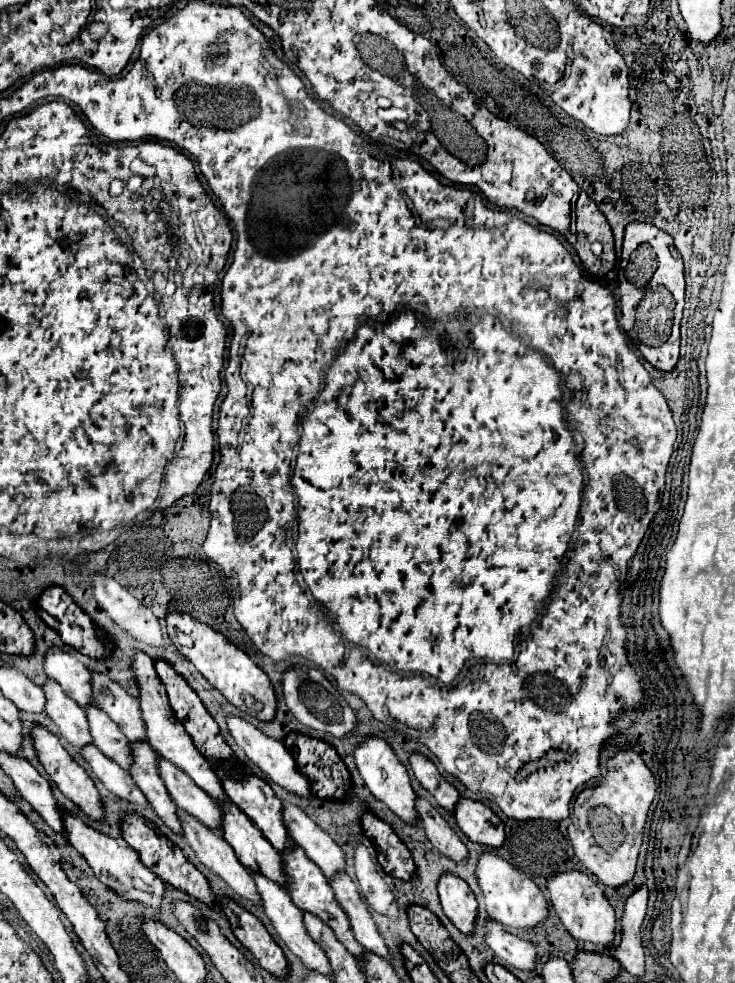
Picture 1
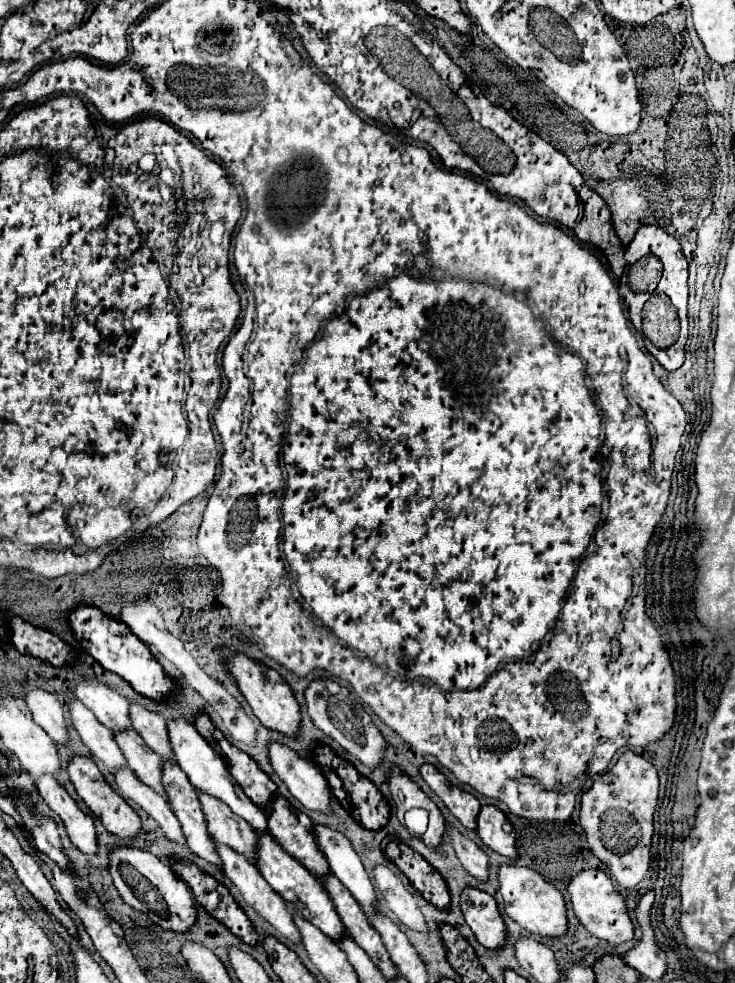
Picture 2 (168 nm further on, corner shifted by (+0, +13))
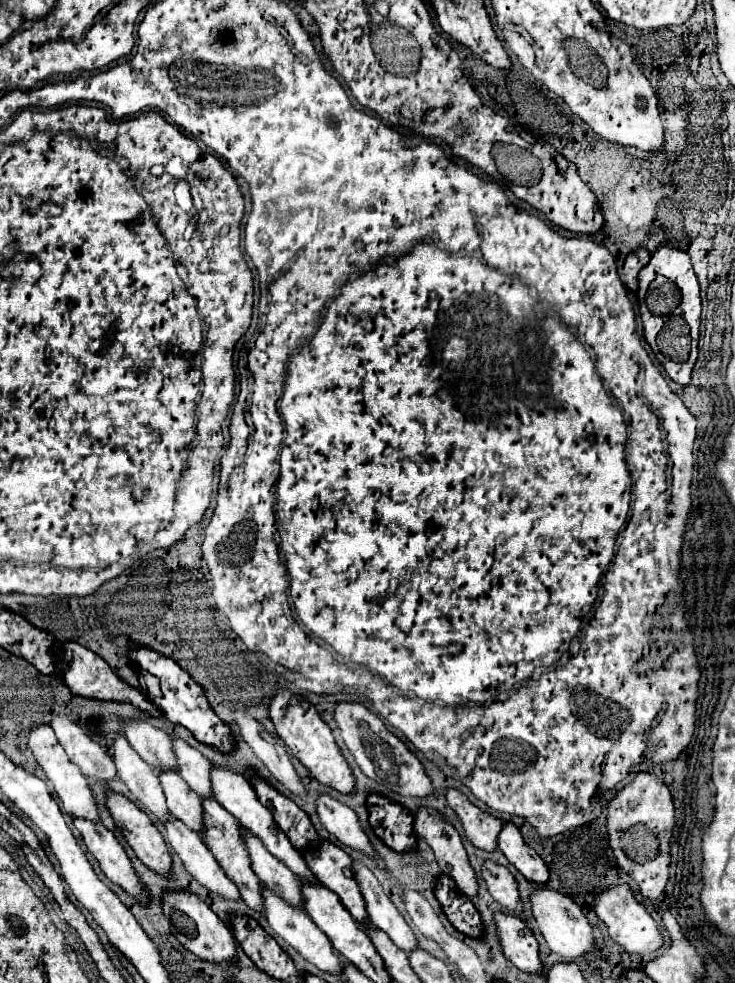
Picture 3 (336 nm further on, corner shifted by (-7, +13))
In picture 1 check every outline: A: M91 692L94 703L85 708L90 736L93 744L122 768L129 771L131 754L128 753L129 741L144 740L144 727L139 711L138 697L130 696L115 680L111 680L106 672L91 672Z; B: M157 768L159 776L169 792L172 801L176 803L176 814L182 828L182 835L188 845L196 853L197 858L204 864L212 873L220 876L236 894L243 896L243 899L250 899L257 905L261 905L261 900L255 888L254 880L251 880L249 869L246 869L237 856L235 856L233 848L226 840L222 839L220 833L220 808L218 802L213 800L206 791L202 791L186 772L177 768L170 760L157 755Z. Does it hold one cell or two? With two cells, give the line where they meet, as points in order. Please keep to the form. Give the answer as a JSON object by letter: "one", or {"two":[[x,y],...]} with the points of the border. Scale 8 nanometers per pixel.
{"A":{"two":[[94,702],[113,721],[129,740]]},"B":{"two":[[177,807],[181,807],[201,823],[219,831]]}}

